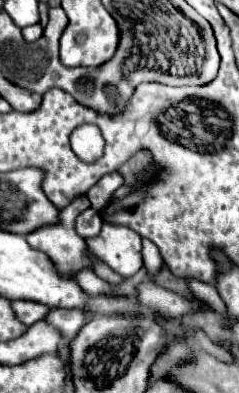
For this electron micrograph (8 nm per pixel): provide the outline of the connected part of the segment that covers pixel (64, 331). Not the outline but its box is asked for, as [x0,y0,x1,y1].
[44,310,84,338]

